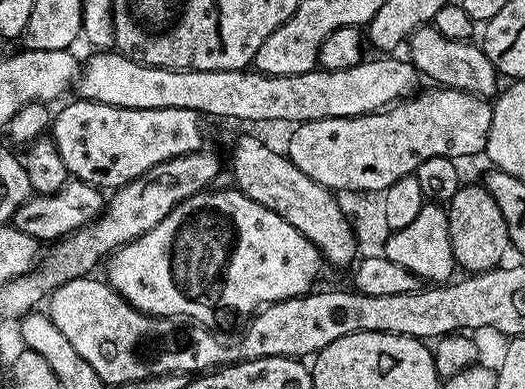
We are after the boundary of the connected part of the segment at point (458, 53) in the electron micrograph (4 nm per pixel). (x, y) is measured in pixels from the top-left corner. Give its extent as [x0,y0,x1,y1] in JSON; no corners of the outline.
[407,25,499,98]

